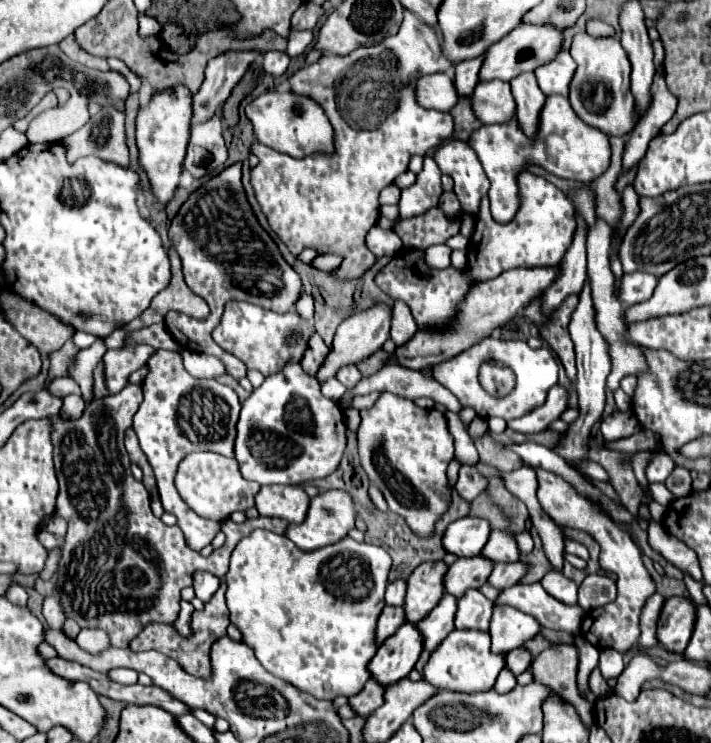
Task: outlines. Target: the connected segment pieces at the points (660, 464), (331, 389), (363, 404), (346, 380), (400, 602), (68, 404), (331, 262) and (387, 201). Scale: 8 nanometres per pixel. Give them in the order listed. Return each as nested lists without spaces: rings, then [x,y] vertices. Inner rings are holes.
[[[656,454],[656,458],[650,462],[650,466],[646,468],[646,476],[648,482],[664,482],[666,474],[670,476],[670,472],[674,470],[674,460],[666,454]]]
[[[330,378],[330,380],[326,380],[326,384],[322,384],[322,394],[324,394],[326,398],[334,400],[334,402],[336,402],[344,392],[346,392],[346,388],[344,388],[336,378]]]
[[[372,392],[372,394],[368,394],[368,396],[358,396],[358,398],[354,398],[352,406],[358,408],[358,410],[370,408],[370,406],[374,406],[374,402],[378,400],[378,396],[380,396],[380,392]]]
[[[350,364],[350,366],[346,366],[346,368],[340,368],[340,372],[338,372],[338,376],[336,376],[346,388],[352,388],[352,386],[356,386],[360,380],[362,380],[362,374],[360,374],[360,370],[354,366],[354,364]]]
[[[394,580],[386,586],[386,604],[394,606],[404,606],[404,596],[406,596],[406,580]]]
[[[70,394],[63,398],[61,416],[64,419],[78,419],[82,416],[83,411],[84,401],[80,396]]]
[[[320,254],[312,264],[322,270],[336,270],[342,264],[342,260],[344,258],[340,254]]]
[[[393,183],[384,188],[379,195],[380,205],[398,205],[401,190]]]

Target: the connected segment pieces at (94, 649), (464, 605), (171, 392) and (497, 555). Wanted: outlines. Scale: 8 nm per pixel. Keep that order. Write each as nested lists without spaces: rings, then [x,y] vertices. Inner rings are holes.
[[[84,628],[80,630],[80,634],[76,637],[76,643],[80,644],[80,648],[92,652],[92,654],[100,654],[110,646],[110,638],[106,632],[102,632],[100,628]]]
[[[470,588],[458,600],[458,612],[454,620],[456,628],[488,628],[492,606],[494,604],[480,590]]]
[[[158,350],[150,360],[150,376],[144,380],[144,402],[134,416],[134,430],[140,446],[154,468],[160,500],[166,512],[176,516],[176,526],[184,532],[184,540],[192,550],[202,550],[220,532],[220,524],[206,520],[192,512],[192,508],[180,498],[174,476],[180,460],[196,450],[208,450],[224,456],[234,456],[236,422],[240,414],[240,400],[236,392],[216,380],[200,380],[186,372],[182,356],[168,350]],[[200,422],[210,422],[210,436],[200,436]]]
[[[492,530],[482,554],[494,562],[514,562],[520,558],[516,534],[512,530]]]

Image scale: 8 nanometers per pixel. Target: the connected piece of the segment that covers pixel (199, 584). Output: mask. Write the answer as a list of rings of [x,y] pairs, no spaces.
[[[210,572],[194,574],[194,590],[202,602],[208,602],[212,598],[212,594],[218,590],[218,586],[220,586],[220,578],[216,578],[214,574],[210,574]]]

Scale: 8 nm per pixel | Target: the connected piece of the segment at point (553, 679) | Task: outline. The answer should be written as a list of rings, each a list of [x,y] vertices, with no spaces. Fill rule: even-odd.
[[[552,644],[544,652],[540,652],[532,662],[532,672],[538,682],[550,684],[554,692],[574,704],[576,712],[582,716],[586,726],[594,724],[592,704],[580,698],[576,688],[576,672],[578,672],[578,650],[574,644]]]

